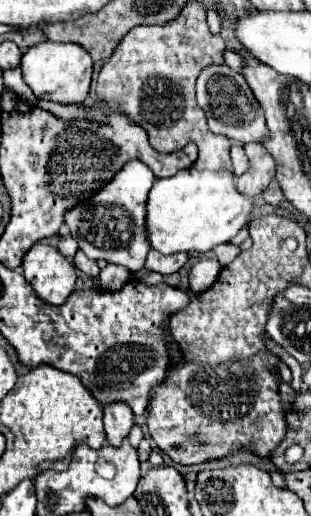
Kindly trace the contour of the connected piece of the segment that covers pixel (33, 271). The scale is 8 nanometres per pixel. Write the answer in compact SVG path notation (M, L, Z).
M34 243L24 255L22 267L38 297L50 305L62 305L74 291L76 269L48 243Z

